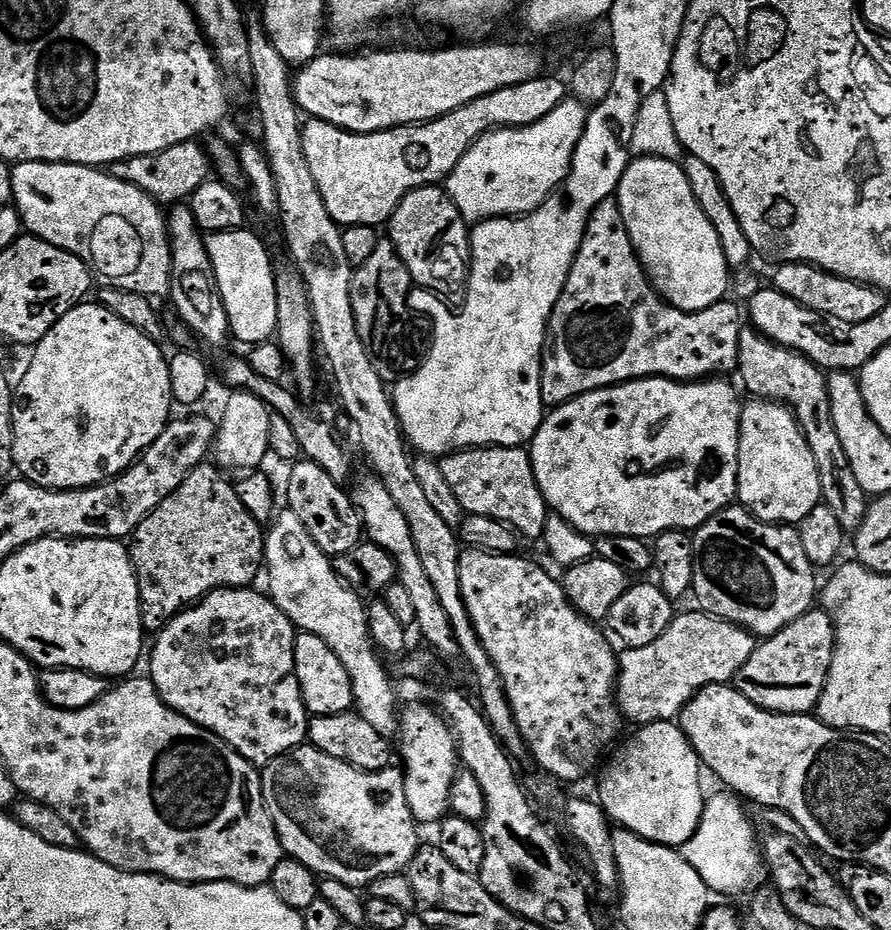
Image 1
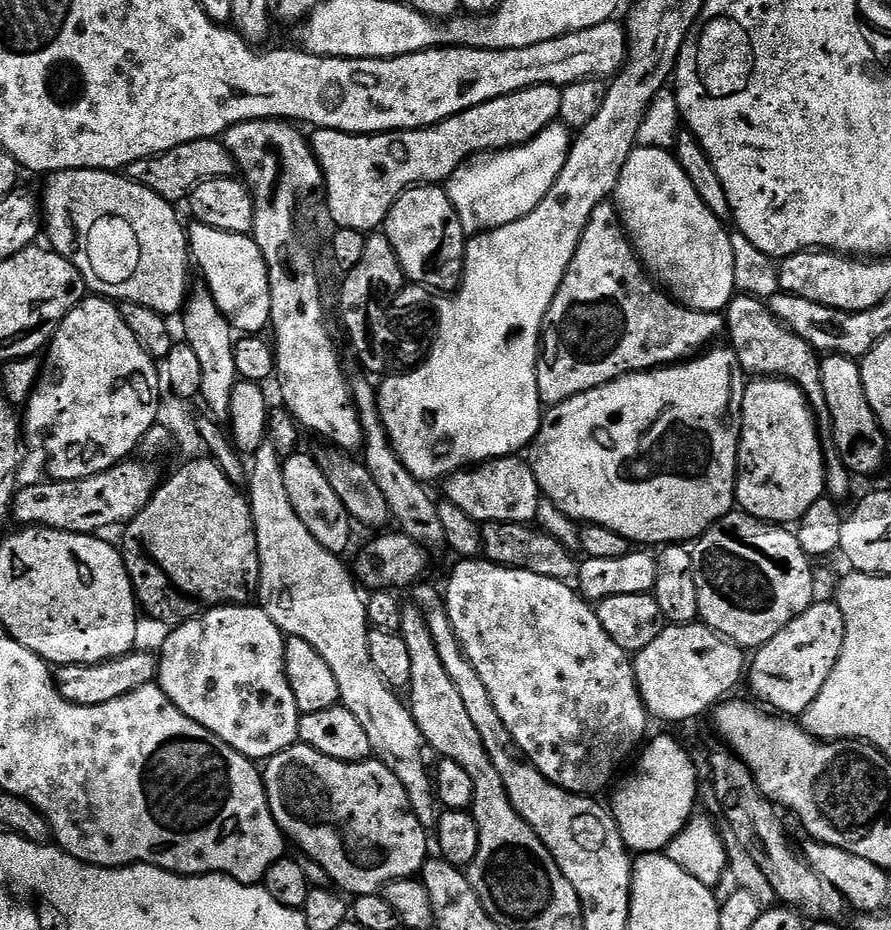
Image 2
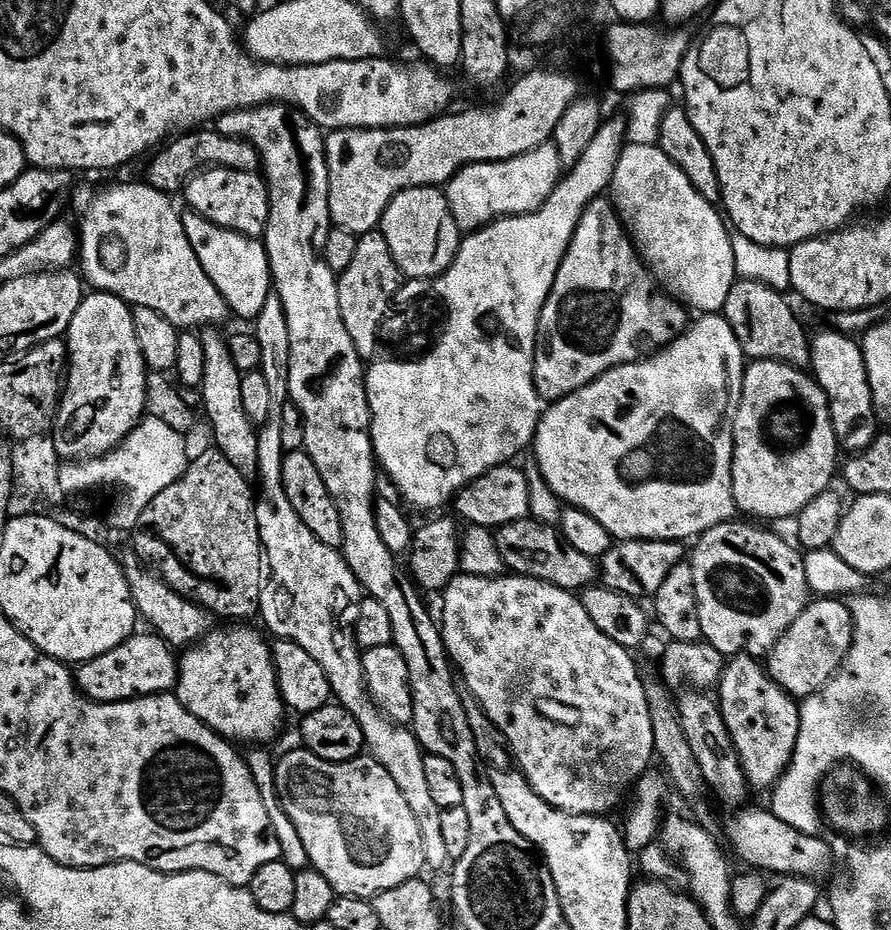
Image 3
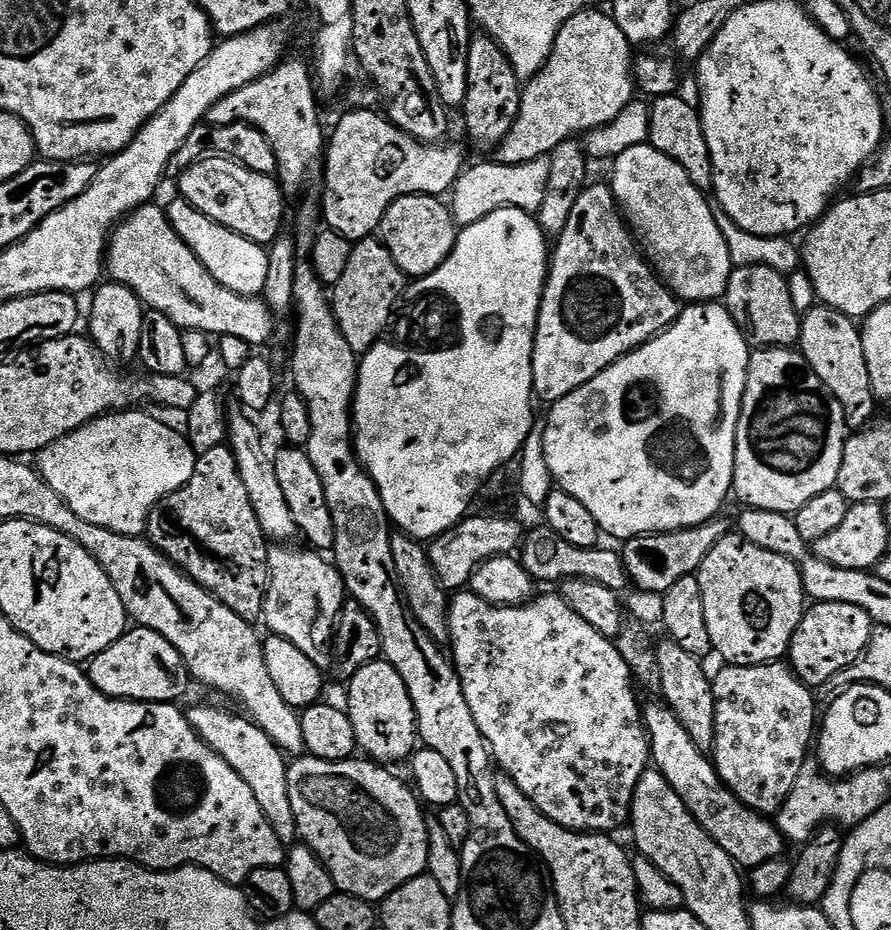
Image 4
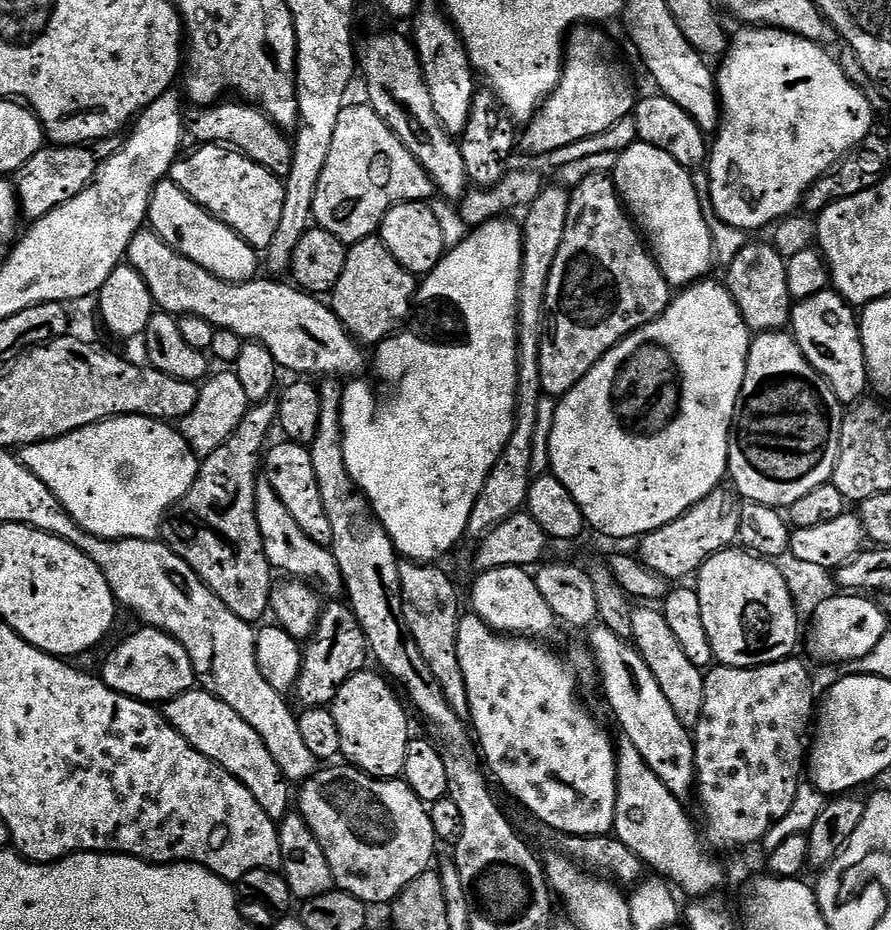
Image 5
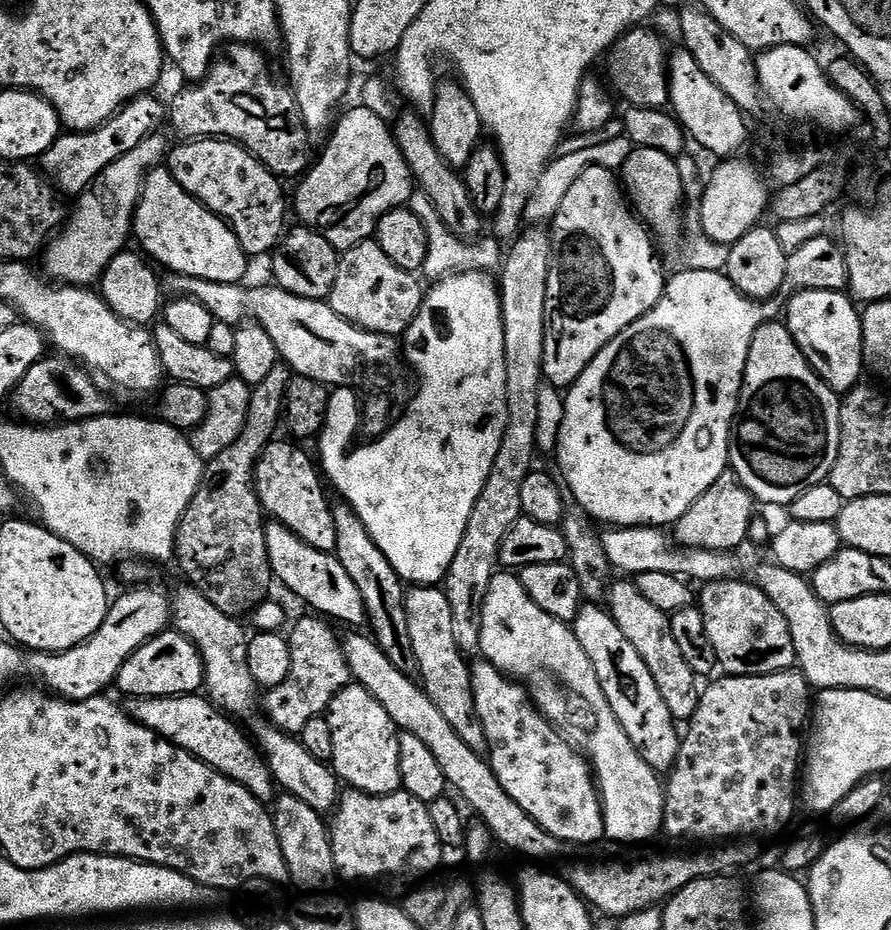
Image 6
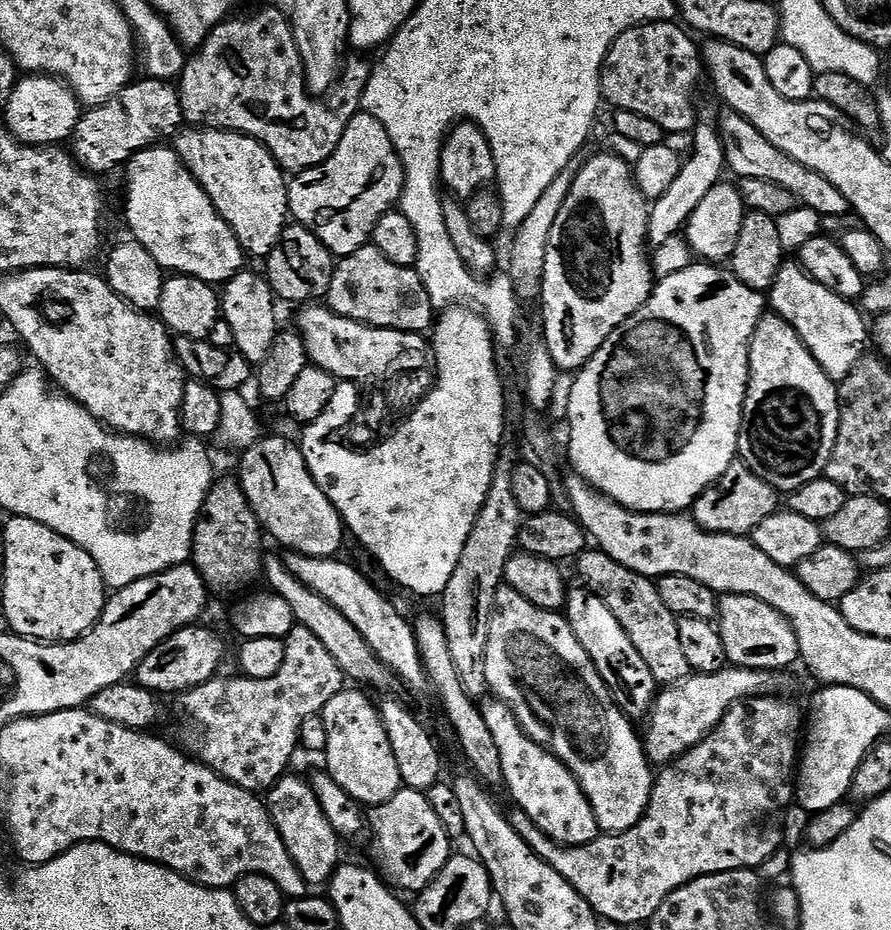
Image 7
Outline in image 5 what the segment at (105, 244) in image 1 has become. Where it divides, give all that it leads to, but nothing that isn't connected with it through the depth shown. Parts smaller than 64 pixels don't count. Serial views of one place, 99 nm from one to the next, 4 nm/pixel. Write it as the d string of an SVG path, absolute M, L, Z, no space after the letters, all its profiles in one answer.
M142 230L134 234L134 238L128 247L126 257L127 263L132 265L138 274L146 282L146 286L152 295L153 305L159 311L169 313L177 318L181 316L197 316L206 322L210 322L214 327L234 330L241 340L245 342L255 342L266 346L270 354L274 354L274 362L284 371L296 372L292 374L303 374L308 378L356 378L361 375L364 368L364 356L361 345L348 335L348 331L342 326L342 322L336 317L327 303L323 299L307 292L301 292L299 288L291 283L275 284L272 280L257 278L247 280L245 284L231 284L229 280L218 278L202 266L190 262L182 254L178 254L162 238L151 230Z

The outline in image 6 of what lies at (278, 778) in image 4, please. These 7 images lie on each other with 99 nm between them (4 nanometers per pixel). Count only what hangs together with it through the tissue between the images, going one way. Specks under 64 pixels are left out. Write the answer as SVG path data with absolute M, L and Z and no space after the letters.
M197 693L180 696L129 696L122 707L129 718L154 730L164 740L186 750L204 764L246 786L256 798L265 804L276 796L276 783L255 743L234 724L229 715L218 709L207 697Z

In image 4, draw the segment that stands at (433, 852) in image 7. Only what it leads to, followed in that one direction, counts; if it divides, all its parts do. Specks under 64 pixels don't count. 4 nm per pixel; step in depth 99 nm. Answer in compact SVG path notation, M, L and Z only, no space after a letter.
M307 754L293 759L288 764L290 805L299 839L312 848L326 870L330 870L336 891L379 902L398 890L398 886L410 882L410 878L427 873L428 820L417 793L392 773L395 771L367 758L356 759L320 760Z

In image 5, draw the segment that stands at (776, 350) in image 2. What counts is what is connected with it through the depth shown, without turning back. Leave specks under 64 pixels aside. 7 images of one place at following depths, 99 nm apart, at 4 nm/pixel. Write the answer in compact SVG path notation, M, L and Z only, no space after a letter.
M745 243L744 248L738 250L738 258L727 265L726 272L728 293L734 298L739 319L746 322L749 333L778 332L789 327L794 301L790 286L786 286L786 262L771 243Z

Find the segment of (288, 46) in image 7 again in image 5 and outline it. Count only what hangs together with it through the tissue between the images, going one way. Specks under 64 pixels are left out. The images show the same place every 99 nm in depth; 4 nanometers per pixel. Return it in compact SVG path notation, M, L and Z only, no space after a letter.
M217 102L206 108L189 107L184 113L184 142L183 147L188 150L204 148L208 144L219 144L225 148L232 148L241 152L246 158L258 162L270 174L286 178L290 174L292 165L293 141L286 137L285 129L263 112L247 102L223 104Z

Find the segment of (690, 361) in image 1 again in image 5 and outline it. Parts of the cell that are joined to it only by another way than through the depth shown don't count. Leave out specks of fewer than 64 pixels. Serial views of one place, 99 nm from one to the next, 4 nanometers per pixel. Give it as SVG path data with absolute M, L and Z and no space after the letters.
M607 175L588 176L580 184L571 189L572 201L570 202L570 214L566 218L566 234L562 234L562 246L558 246L558 258L554 258L554 270L550 270L550 282L546 290L546 302L544 311L546 313L546 331L542 338L540 347L540 373L542 374L542 386L549 397L559 398L565 396L573 386L586 374L615 344L622 342L634 330L646 326L652 320L656 320L667 310L670 301L673 299L673 289L668 287L666 278L662 278L660 268L652 259L652 253L646 247L641 233L634 227L619 194L616 192L616 185L612 183Z

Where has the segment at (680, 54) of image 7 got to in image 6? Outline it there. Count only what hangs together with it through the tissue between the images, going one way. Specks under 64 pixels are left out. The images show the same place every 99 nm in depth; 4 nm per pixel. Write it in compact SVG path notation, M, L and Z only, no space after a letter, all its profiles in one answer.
M633 26L616 39L607 53L608 80L611 91L633 108L669 107L668 102L668 58L669 49L664 49L664 40L648 26Z

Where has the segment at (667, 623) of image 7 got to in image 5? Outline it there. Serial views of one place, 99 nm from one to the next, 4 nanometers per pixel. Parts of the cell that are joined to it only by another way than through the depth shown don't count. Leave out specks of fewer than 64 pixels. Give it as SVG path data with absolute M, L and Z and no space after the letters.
M656 606L633 607L630 640L646 666L650 666L650 674L658 678L658 686L670 701L670 707L674 709L678 722L682 722L682 726L689 730L695 729L702 714L702 702L706 698L705 673L698 666L694 666L690 658L686 658L681 644L674 639L674 633L666 623L663 611Z

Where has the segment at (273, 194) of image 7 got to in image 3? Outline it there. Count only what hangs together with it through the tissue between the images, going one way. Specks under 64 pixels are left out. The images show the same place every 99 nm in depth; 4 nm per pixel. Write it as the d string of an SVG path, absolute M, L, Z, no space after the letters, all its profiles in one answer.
M205 168L203 172L197 172L192 181L184 187L182 199L188 203L187 207L206 218L214 226L225 228L231 232L237 232L243 236L253 238L263 237L266 224L270 218L270 198L268 197L268 183L263 175L242 170L226 170L225 168Z

